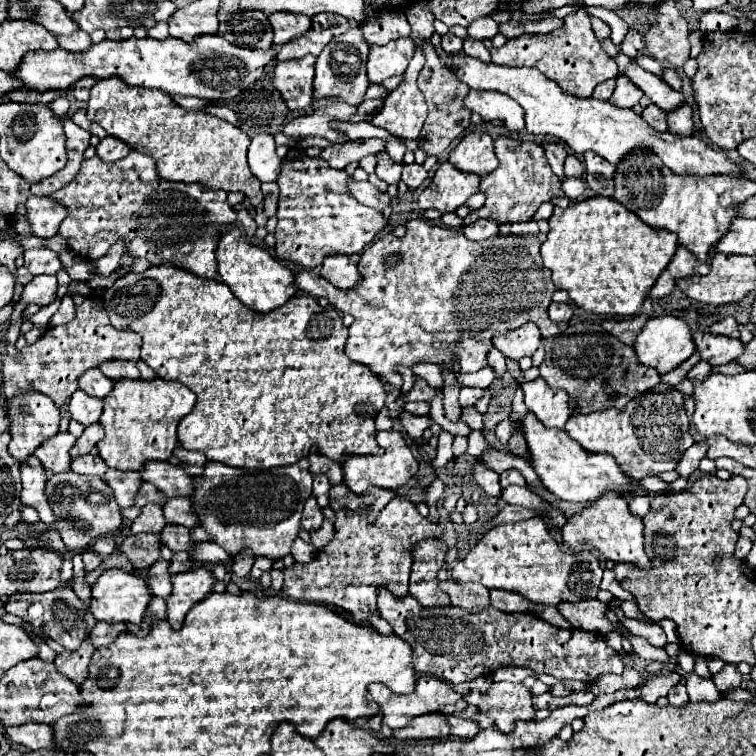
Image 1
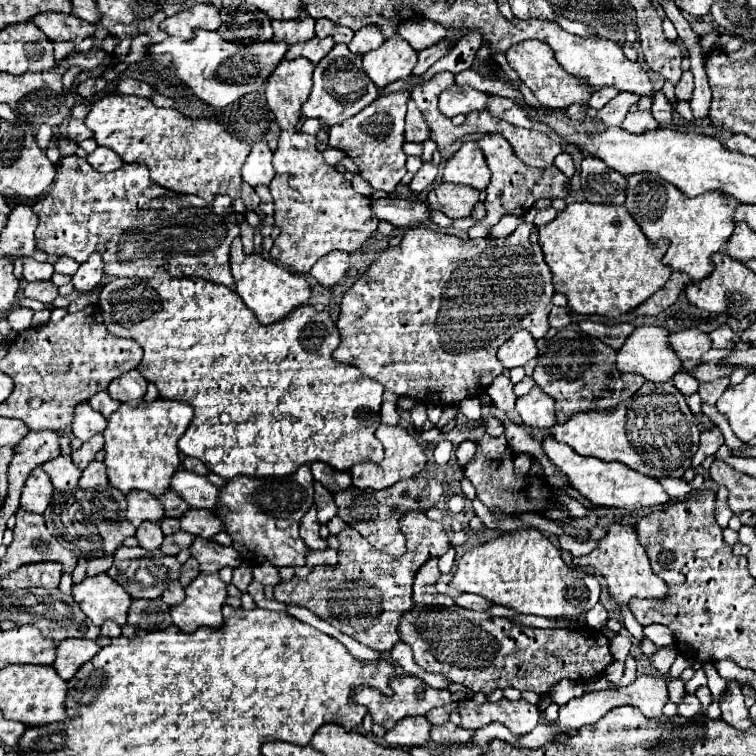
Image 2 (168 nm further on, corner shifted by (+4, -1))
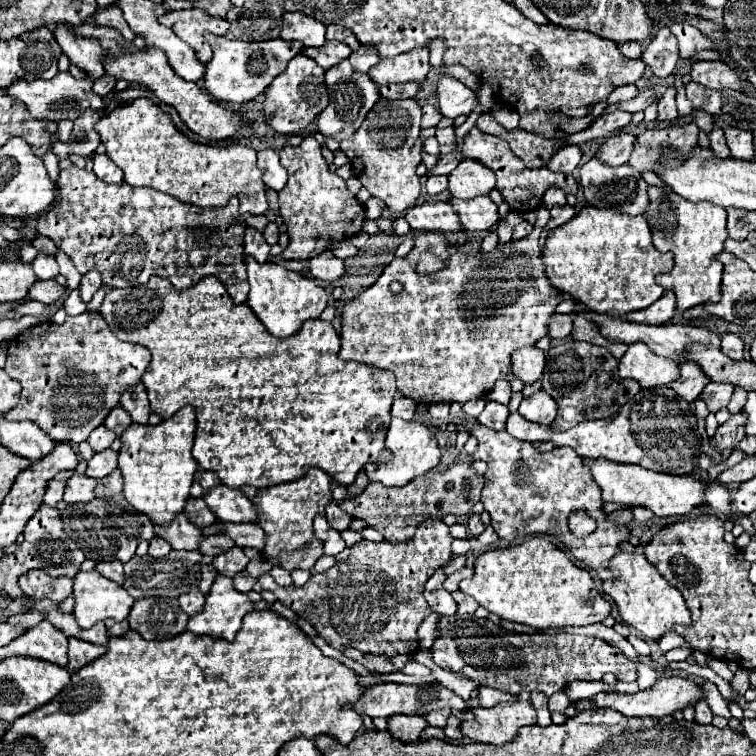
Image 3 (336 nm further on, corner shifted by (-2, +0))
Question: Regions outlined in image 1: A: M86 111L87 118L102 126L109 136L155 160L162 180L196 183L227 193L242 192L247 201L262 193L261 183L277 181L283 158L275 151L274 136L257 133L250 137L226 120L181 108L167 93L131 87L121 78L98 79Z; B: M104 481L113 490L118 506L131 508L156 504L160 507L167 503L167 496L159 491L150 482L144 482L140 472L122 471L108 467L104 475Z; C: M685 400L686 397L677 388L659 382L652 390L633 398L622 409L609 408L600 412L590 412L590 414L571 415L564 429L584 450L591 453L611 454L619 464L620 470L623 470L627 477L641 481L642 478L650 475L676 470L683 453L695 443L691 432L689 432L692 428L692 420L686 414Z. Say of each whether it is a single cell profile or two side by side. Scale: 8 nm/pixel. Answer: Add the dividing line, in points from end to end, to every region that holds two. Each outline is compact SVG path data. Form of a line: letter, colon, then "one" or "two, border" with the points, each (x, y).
A: two, border (251, 137), (247, 147), (247, 164), (250, 171), (261, 182)
B: two, border (143, 482), (135, 494), (135, 505)
C: one

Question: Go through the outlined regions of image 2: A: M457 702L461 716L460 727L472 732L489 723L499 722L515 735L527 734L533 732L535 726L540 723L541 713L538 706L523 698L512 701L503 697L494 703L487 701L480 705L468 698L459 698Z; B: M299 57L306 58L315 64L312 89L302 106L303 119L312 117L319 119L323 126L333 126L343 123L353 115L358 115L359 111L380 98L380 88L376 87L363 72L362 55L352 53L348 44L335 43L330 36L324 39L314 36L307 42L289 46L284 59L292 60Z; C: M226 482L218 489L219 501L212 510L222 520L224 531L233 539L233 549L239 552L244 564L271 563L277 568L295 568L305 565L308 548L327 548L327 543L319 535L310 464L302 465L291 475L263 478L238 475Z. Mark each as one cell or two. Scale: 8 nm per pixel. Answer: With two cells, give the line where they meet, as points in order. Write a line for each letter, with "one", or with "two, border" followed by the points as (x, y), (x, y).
A: one
B: two, border (336, 43), (325, 54), (315, 64)
C: two, border (313, 505), (302, 515), (298, 525), (298, 533), (307, 548)

